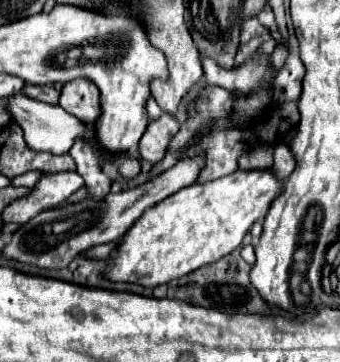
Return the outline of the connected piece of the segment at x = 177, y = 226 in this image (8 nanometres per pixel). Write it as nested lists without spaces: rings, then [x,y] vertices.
[[[239,169],[227,177],[185,187],[147,209],[135,221],[135,225],[117,243],[117,253],[111,257],[103,275],[109,281],[157,287],[189,275],[203,265],[215,263],[241,245],[245,233],[257,219],[265,217],[281,189],[283,183],[275,179],[271,169]]]

